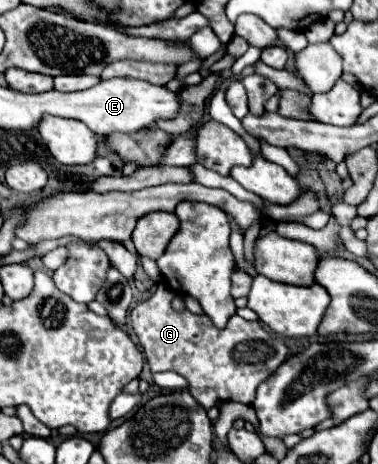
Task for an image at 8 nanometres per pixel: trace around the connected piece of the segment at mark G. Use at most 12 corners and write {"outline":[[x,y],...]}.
{"outline":[[174,291],[130,311],[150,371],[204,409],[252,405],[286,359],[258,321],[176,313]]}

